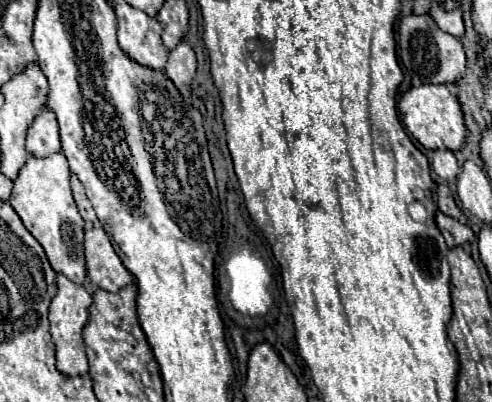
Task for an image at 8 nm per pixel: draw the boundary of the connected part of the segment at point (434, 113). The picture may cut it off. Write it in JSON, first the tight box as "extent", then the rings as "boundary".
{"extent":[398,85,466,151],"boundary":[[[420,85],[420,87],[412,87],[408,89],[398,103],[398,111],[402,117],[402,123],[406,125],[406,129],[414,135],[414,139],[424,147],[424,149],[450,149],[450,151],[458,151],[464,135],[466,135],[466,127],[462,121],[462,111],[460,111],[460,103],[458,99],[446,89],[446,85]]]}

